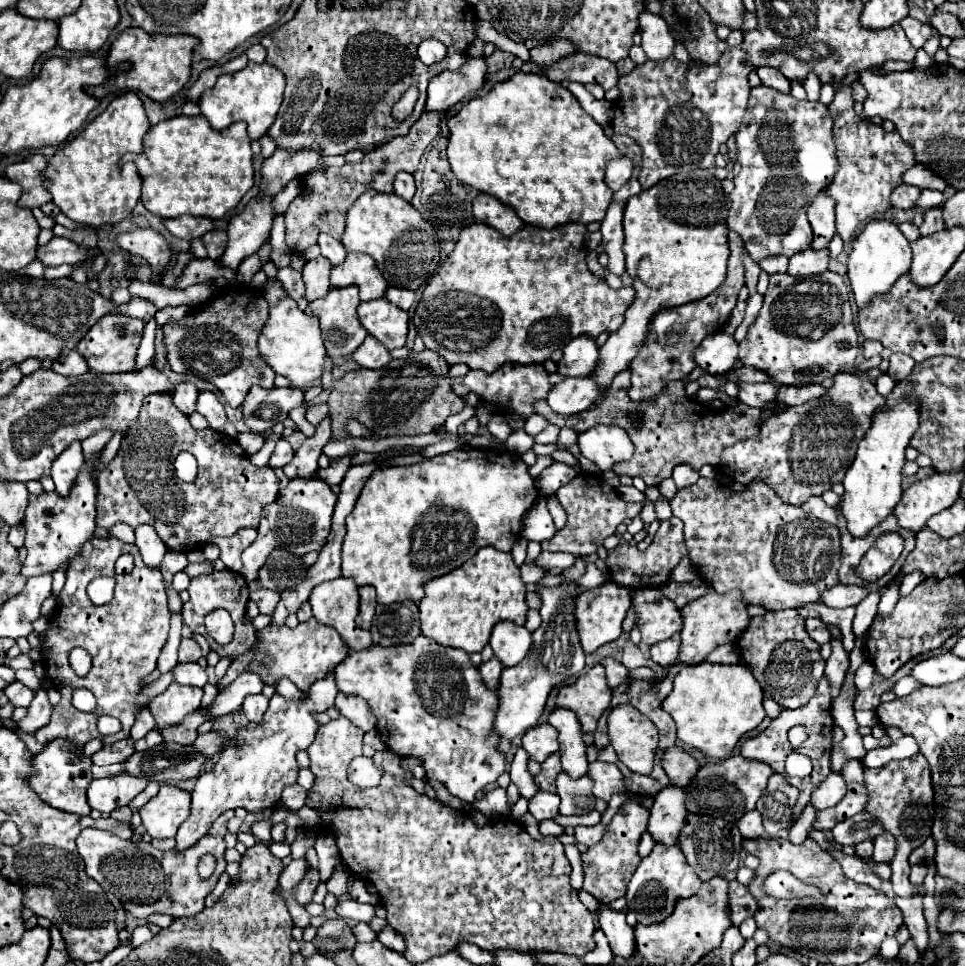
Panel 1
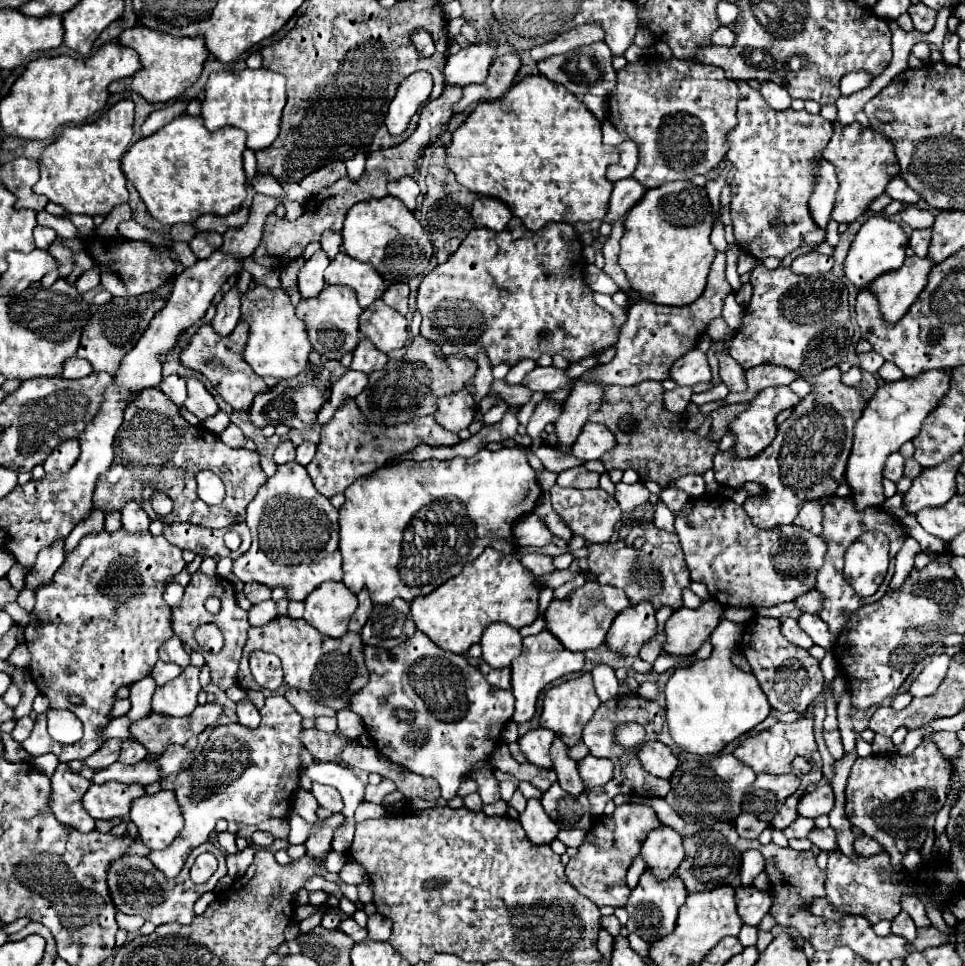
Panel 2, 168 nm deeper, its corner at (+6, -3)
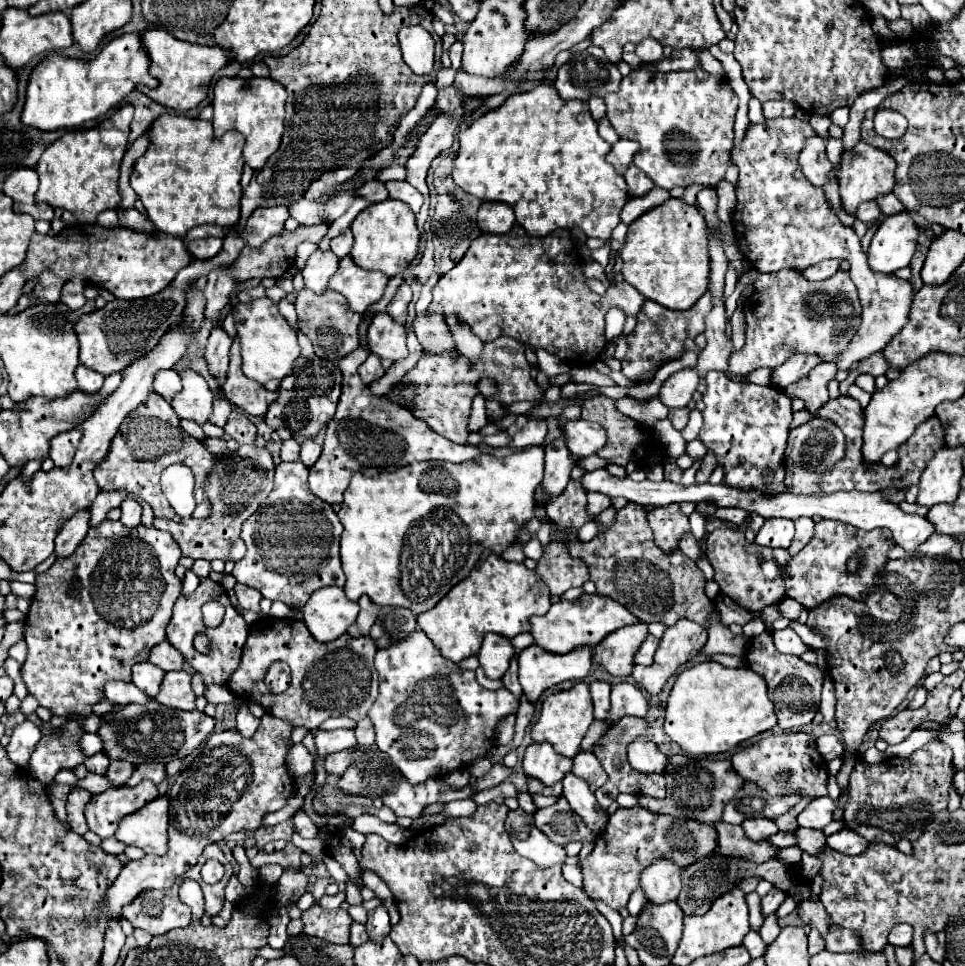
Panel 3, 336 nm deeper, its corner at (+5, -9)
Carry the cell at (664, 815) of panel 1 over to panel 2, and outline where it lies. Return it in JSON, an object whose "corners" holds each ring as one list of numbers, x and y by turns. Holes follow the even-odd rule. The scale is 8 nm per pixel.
{"corners":[[671,827,653,829,641,847,645,867,659,879,665,881,675,875,679,863,685,859,681,835]]}

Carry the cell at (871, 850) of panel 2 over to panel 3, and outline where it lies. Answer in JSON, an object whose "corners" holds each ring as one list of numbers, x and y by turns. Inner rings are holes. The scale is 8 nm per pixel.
{"corners":[[840,831,830,835,828,839,828,847,832,847,834,851,840,851,844,855,862,855,868,849,866,839,862,839,858,833,854,831]]}

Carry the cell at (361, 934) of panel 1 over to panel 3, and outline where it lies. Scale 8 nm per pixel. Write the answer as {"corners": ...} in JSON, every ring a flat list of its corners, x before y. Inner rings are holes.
{"corners":[[352,923,352,925,350,925,350,945,358,947,358,945,362,945,362,943,366,943,366,941,368,941,368,935,366,935,364,925]]}

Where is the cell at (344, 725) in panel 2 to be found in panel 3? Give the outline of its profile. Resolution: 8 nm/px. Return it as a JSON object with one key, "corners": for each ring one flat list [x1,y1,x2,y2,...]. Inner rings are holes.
{"corners":[[334,729,334,731,318,731,316,733,316,749,320,757,326,757,336,751,344,751,356,747,356,735,352,729]]}

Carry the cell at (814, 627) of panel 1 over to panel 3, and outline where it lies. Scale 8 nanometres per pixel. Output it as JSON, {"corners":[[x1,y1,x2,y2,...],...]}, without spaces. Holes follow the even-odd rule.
{"corners":[[792,627,780,629,780,631,772,631,772,639,774,645,780,653,788,653,788,655,802,655,808,651,808,645,802,643,802,639,792,631]]}

